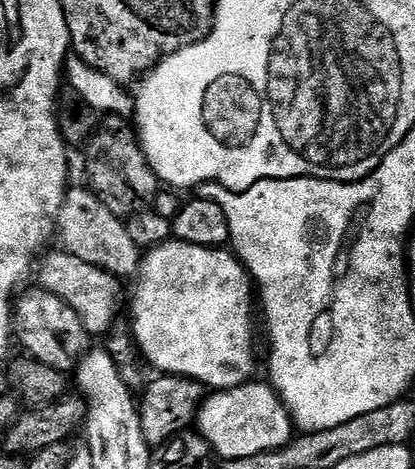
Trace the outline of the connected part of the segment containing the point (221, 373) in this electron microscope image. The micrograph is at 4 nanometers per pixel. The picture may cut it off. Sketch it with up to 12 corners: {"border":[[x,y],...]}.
{"border":[[229,249],[141,259],[134,338],[163,375],[254,374],[256,290]]}

